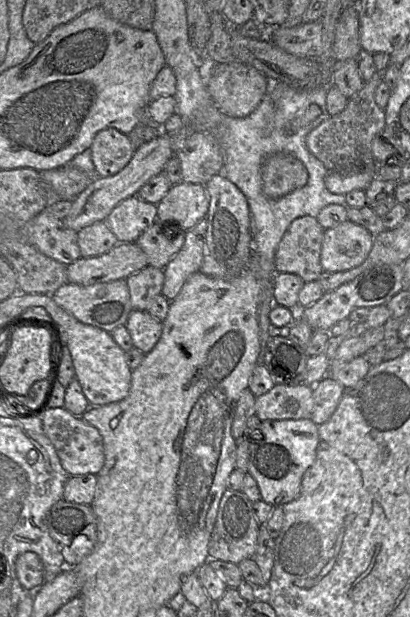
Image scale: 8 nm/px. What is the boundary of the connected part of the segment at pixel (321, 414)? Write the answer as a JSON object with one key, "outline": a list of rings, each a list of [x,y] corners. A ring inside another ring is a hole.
{"outline":[[[329,375],[315,385],[309,386],[312,387],[314,399],[310,419],[316,425],[320,425],[326,422],[337,408],[344,392],[344,386]]]}

